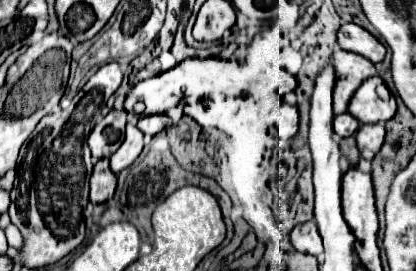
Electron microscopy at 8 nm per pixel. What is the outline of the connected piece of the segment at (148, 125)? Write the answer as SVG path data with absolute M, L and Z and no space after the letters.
M150 114L150 116L142 116L138 120L138 128L146 134L146 136L154 136L166 128L170 128L174 122L170 116L166 114Z

